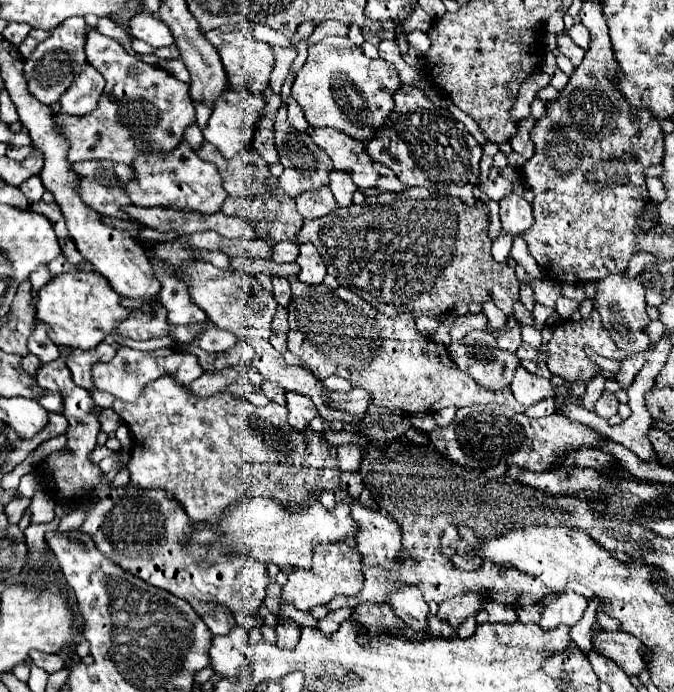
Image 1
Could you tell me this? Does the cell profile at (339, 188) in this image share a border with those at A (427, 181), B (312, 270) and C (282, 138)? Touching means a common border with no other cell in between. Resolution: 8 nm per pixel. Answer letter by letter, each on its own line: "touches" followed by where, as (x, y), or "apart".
A: apart
B: apart
C: touches (327, 174)

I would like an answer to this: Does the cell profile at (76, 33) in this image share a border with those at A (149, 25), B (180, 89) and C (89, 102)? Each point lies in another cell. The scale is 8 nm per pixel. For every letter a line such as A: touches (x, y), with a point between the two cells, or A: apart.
A: apart
B: touches (84, 50)
C: touches (74, 80)

